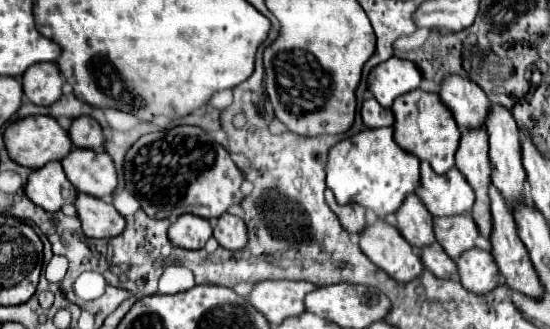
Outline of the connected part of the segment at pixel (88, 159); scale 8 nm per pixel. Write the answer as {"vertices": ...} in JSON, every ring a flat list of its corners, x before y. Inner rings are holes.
{"vertices":[[73,149,61,163,67,179,77,187,77,191,105,201,111,199,117,187,117,171,113,159,105,151]]}

